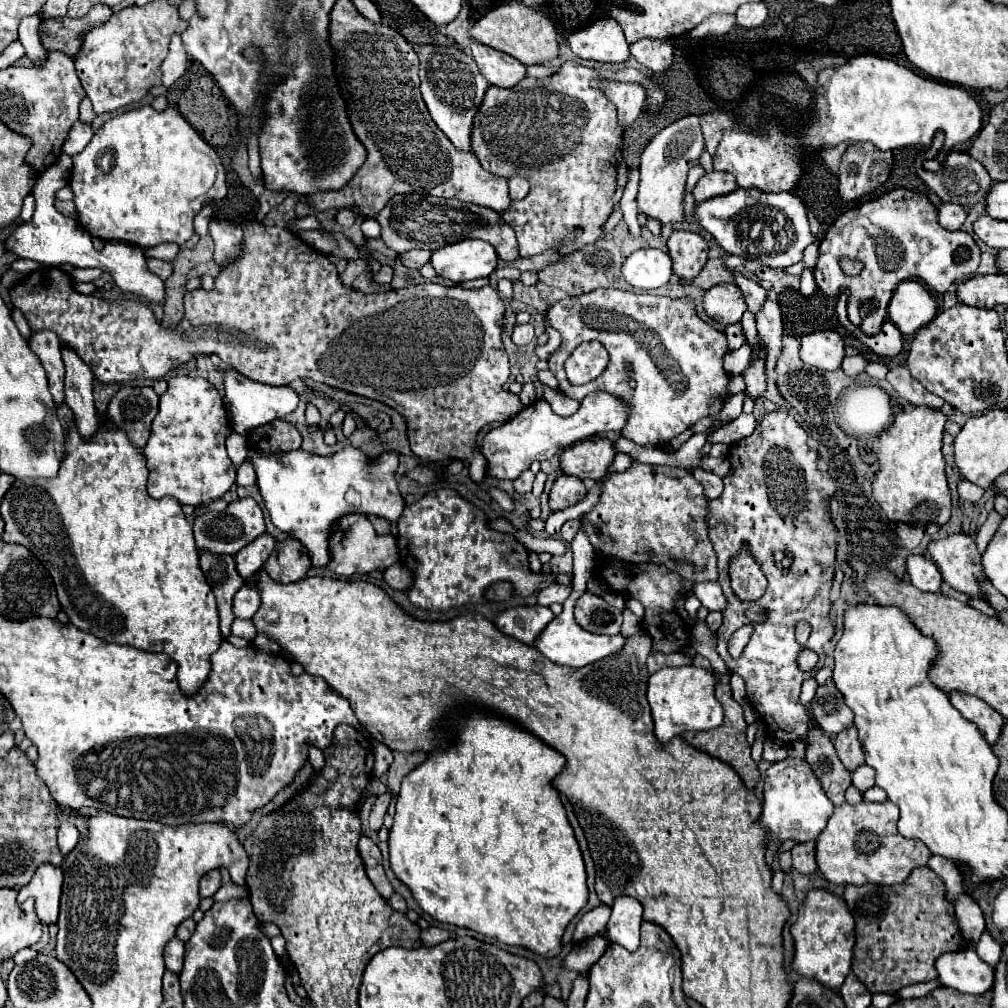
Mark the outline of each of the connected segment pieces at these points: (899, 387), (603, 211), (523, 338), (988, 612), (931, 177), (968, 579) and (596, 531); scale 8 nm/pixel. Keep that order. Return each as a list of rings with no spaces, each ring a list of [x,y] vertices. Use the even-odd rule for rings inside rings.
[[[895,366],[887,372],[887,382],[903,396],[907,398],[913,406],[929,406],[929,408],[941,408],[943,400],[937,398],[935,394],[931,394],[929,390],[925,390],[917,380],[911,378],[909,368],[907,366]]]
[[[565,62],[559,68],[559,72],[545,78],[545,82],[527,76],[513,88],[489,86],[473,118],[471,150],[479,158],[481,166],[501,178],[519,174],[529,180],[529,194],[523,200],[513,200],[511,206],[501,214],[503,220],[515,230],[519,256],[535,256],[547,250],[557,250],[559,254],[565,256],[585,244],[593,244],[603,234],[603,224],[607,222],[611,208],[623,196],[623,186],[627,182],[629,168],[619,158],[623,142],[621,142],[621,130],[617,128],[617,108],[613,102],[607,100],[607,96],[599,88],[589,86],[589,82],[597,78],[640,83],[646,90],[644,110],[648,112],[657,113],[666,102],[666,93],[650,76],[639,70],[633,68],[625,68],[619,72],[591,70],[575,62]],[[537,144],[541,148],[539,152],[535,150]],[[577,228],[581,228],[583,232],[575,234]]]
[[[515,324],[513,334],[511,334],[511,340],[513,340],[517,346],[525,346],[525,344],[529,344],[533,338],[535,338],[535,334],[533,334],[533,326],[531,326],[531,324]]]
[[[969,598],[969,600],[967,600],[967,604],[969,604],[971,608],[975,608],[977,612],[985,614],[985,616],[991,616],[991,618],[993,618],[993,616],[997,614],[997,612],[989,606],[989,602],[987,602],[987,600],[983,600],[983,598]]]
[[[949,152],[943,162],[941,162],[941,170],[937,172],[931,172],[931,170],[925,170],[923,168],[923,162],[921,158],[915,162],[915,170],[919,174],[919,178],[943,200],[943,202],[955,202],[955,204],[961,204],[961,206],[967,206],[967,204],[977,204],[977,202],[983,202],[985,200],[985,190],[989,190],[989,186],[993,184],[993,180],[989,178],[985,166],[981,166],[981,162],[973,160],[969,154],[965,152]]]
[[[951,534],[941,540],[933,540],[927,546],[929,556],[937,564],[943,580],[967,596],[979,596],[979,580],[973,576],[971,552],[977,552],[975,540],[969,534]]]
[[[633,462],[629,470],[621,474],[611,474],[603,484],[603,494],[599,504],[585,514],[587,534],[599,552],[605,556],[619,556],[633,564],[637,562],[657,562],[665,564],[669,570],[681,574],[691,582],[717,580],[717,558],[707,534],[707,514],[709,500],[703,486],[693,478],[693,474],[675,466],[651,466]]]

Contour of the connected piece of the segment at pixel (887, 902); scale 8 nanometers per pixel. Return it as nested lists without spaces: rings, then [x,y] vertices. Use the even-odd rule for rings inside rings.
[[[927,866],[915,868],[911,872],[911,876],[899,886],[873,886],[873,884],[853,886],[853,884],[849,884],[849,886],[845,886],[843,898],[845,898],[849,910],[855,916],[855,934],[857,934],[857,938],[887,938],[887,936],[891,938],[891,940],[857,940],[857,944],[855,944],[855,956],[853,956],[851,972],[857,976],[857,980],[861,980],[865,984],[865,988],[871,994],[873,992],[895,994],[901,988],[909,986],[909,984],[935,980],[937,978],[935,960],[945,952],[957,952],[957,950],[967,948],[967,942],[965,942],[965,938],[961,934],[961,928],[959,928],[959,922],[955,918],[955,908],[945,896],[945,884]],[[875,942],[885,944],[885,954],[883,954],[883,960],[879,960],[879,962],[873,962],[873,960],[867,958],[867,946],[871,946]]]

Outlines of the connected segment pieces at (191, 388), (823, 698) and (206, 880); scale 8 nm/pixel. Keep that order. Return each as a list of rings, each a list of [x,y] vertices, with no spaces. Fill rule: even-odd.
[[[173,376],[167,380],[169,388],[161,396],[159,414],[151,426],[151,438],[145,446],[149,480],[147,490],[153,498],[173,496],[181,504],[191,506],[205,506],[217,498],[221,498],[233,484],[235,484],[235,466],[227,456],[225,438],[231,432],[229,416],[219,392],[205,380],[205,378],[191,378],[191,376]]]
[[[823,684],[817,688],[815,698],[811,700],[811,712],[827,736],[835,736],[853,726],[853,712],[833,684]]]
[[[211,870],[207,872],[203,878],[201,878],[201,898],[207,898],[207,896],[213,896],[221,886],[221,872],[219,870]]]

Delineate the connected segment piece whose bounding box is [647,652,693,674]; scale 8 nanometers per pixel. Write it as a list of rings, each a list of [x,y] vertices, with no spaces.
[[[677,652],[677,654],[651,654],[647,658],[647,670],[651,674],[659,672],[661,668],[667,668],[667,666],[683,666],[683,664],[693,664],[693,658],[685,656],[681,652]]]

